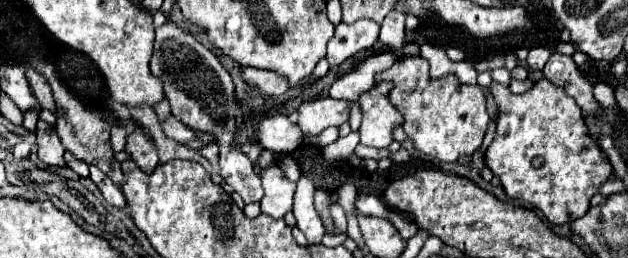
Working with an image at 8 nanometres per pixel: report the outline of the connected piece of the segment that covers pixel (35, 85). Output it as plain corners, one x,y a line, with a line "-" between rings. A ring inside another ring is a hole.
26,69
26,75
28,75
28,81
32,83
32,91
36,93
36,99
38,103
44,107
44,109
50,109
52,113
56,113
56,103
54,103
54,95
52,95
52,89
46,81
46,77
34,69

